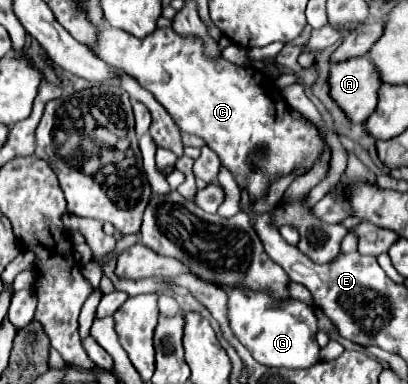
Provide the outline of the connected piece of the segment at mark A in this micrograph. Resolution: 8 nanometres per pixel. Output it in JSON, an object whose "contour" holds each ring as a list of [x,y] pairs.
{"contour":[[[367,56],[333,64],[327,82],[329,96],[345,112],[351,124],[361,124],[375,110],[381,82],[373,76],[373,64],[369,64]]]}

